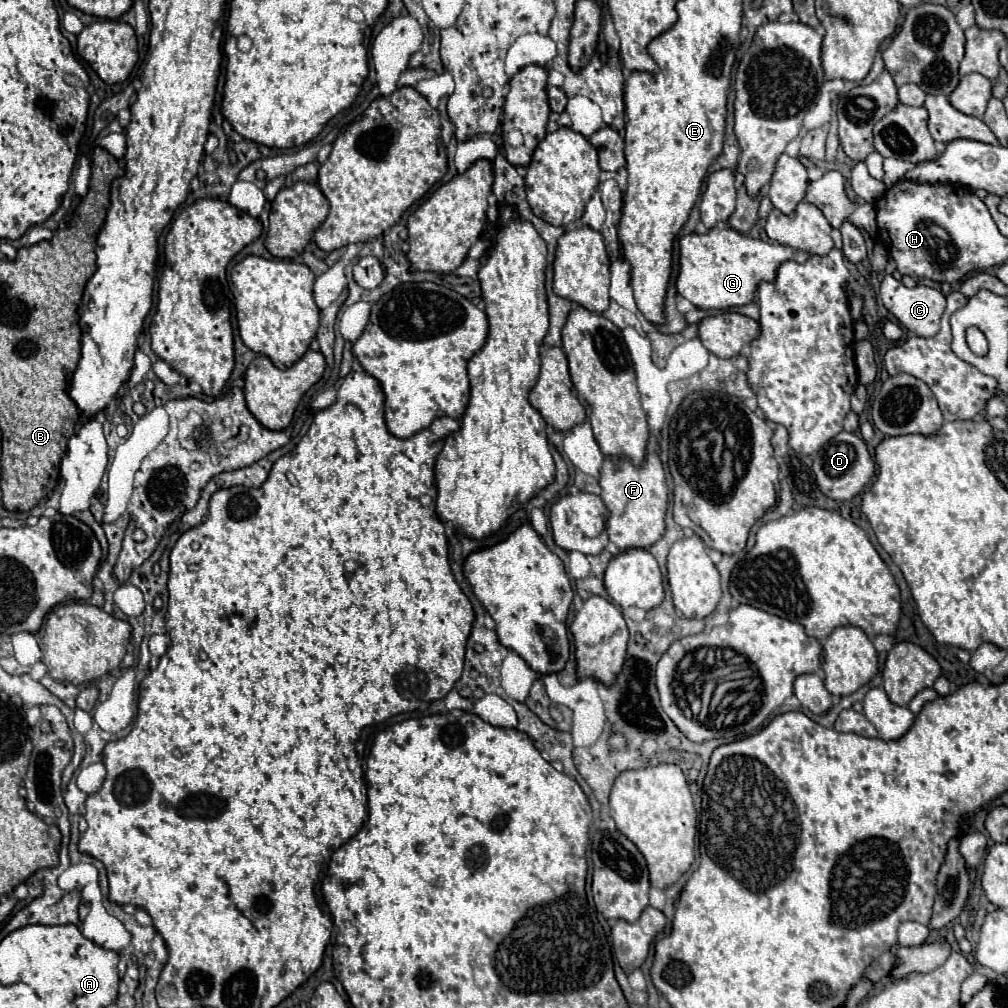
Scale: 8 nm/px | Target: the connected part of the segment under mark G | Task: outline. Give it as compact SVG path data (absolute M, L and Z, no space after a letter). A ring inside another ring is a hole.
M712 227L704 235L688 235L680 239L680 275L678 293L700 309L730 309L748 305L762 281L776 279L776 271L784 261L804 263L810 255L780 243L766 243L750 235L740 235L730 227Z

